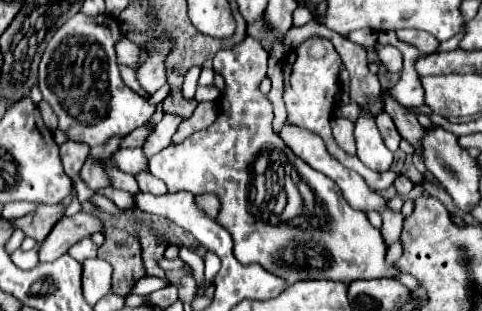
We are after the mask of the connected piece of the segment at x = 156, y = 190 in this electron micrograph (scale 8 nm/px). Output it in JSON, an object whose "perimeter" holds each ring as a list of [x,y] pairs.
{"perimeter":[[[138,174],[136,180],[138,180],[138,186],[140,186],[140,192],[150,192],[154,196],[162,196],[162,194],[168,192],[166,184],[162,180],[154,178],[152,174]]]}

